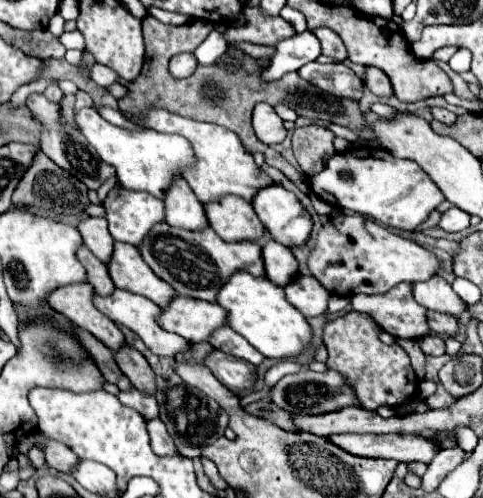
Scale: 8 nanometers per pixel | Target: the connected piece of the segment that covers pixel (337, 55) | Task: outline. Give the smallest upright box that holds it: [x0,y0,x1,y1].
[313,27,347,61]

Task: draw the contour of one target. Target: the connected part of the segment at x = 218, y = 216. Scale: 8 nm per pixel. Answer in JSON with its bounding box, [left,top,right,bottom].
[203,195,263,241]

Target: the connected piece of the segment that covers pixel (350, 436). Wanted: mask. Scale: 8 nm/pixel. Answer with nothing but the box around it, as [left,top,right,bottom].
[327,433,437,463]

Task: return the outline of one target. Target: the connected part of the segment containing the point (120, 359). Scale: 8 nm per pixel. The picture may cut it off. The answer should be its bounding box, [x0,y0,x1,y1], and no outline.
[115,345,155,393]

